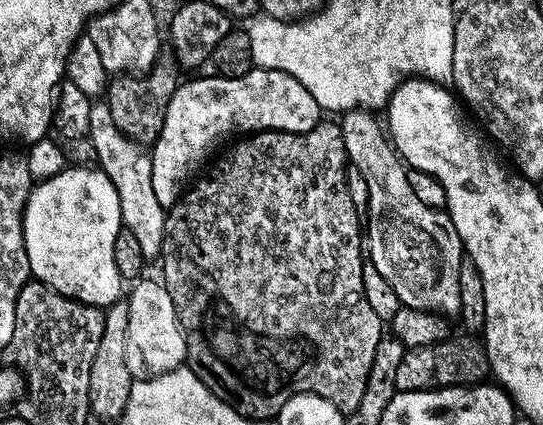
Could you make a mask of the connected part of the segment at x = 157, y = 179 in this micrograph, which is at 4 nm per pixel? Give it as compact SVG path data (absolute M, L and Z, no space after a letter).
M255 66L250 72L239 78L210 74L210 76L201 76L198 80L189 80L186 84L185 81L178 83L175 94L167 106L167 114L163 118L163 130L151 146L153 158L151 162L151 183L153 183L155 198L159 201L159 206L168 210L181 199L195 174L202 171L201 163L232 132L241 132L237 134L268 131L306 132L320 124L322 119L323 109L319 106L319 102L315 102L315 98L311 98L307 86L303 86L303 82L295 82L295 78L291 78L291 74L280 72L274 68L258 68Z

